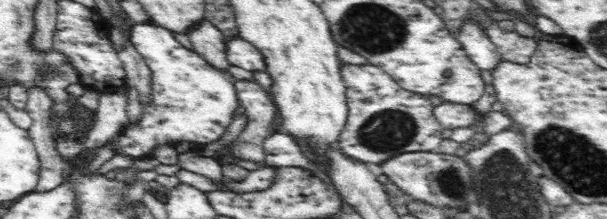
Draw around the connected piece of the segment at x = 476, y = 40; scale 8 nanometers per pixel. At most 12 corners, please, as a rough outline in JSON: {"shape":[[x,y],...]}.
{"shape":[[467,19],[457,41],[480,70],[502,60],[480,23]]}

